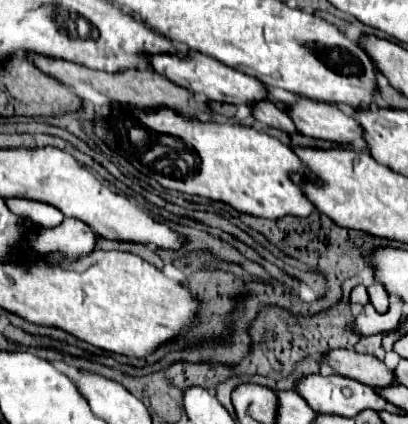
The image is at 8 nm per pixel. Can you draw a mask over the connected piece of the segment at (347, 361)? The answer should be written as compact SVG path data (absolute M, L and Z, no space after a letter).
M330 350L322 356L322 362L328 364L336 374L358 380L366 386L390 386L392 370L384 366L378 358L370 354L358 354L352 350Z

